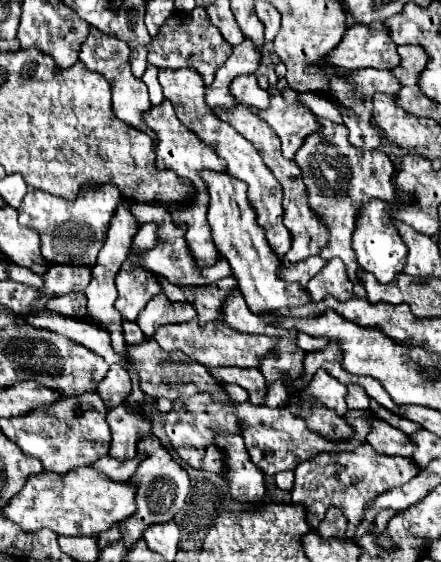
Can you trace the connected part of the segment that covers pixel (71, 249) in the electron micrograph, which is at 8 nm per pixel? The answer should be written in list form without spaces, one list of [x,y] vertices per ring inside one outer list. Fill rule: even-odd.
[[[112,184],[92,186],[92,190],[84,190],[84,194],[80,194],[80,198],[72,202],[64,202],[64,198],[56,198],[42,190],[28,190],[24,202],[18,208],[18,222],[22,226],[34,228],[40,234],[42,254],[50,264],[62,264],[62,262],[94,264],[104,244],[112,212],[120,202],[122,194]]]

